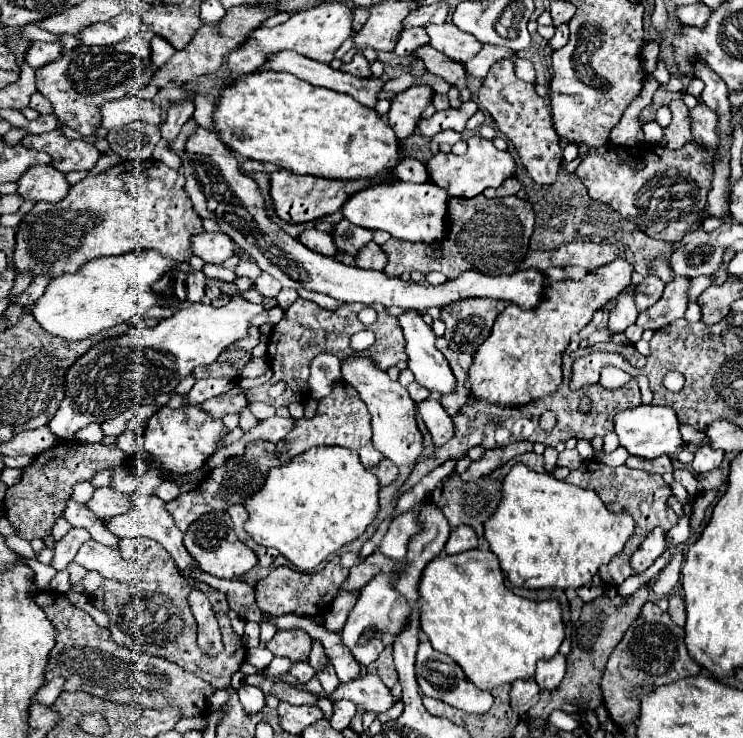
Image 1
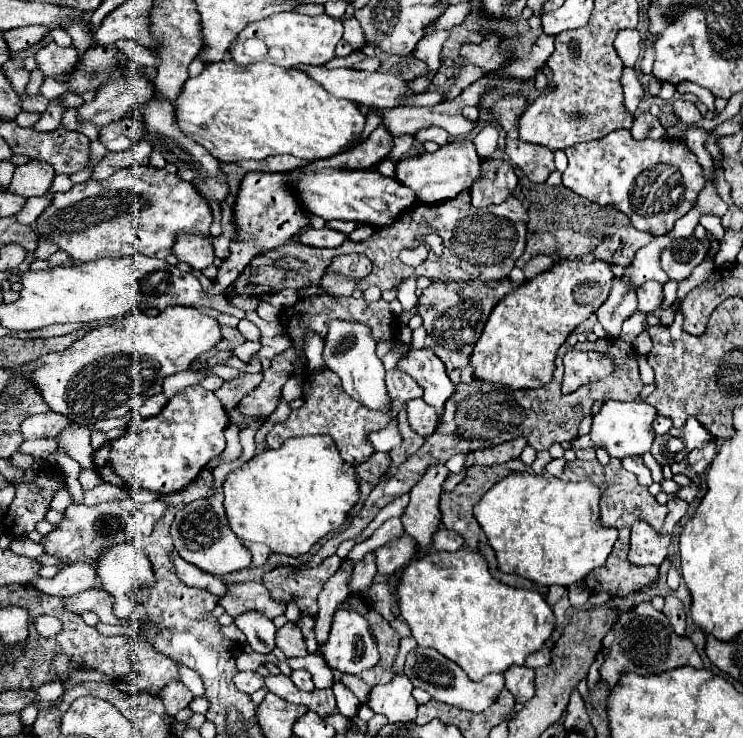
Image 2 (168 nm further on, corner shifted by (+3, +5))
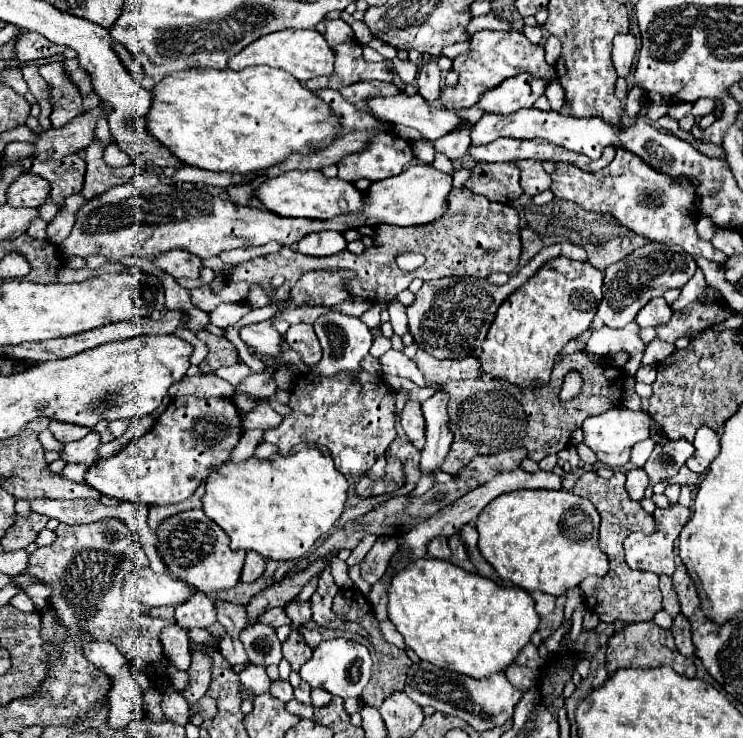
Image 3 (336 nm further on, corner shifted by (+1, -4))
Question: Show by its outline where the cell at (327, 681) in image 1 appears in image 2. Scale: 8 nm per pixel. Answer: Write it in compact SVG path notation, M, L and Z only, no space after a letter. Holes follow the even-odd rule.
M346 560L342 562L340 570L326 582L322 594L318 596L318 614L316 614L316 640L318 646L328 640L330 626L332 626L332 616L338 610L338 606L348 598L348 578L352 574L352 564Z

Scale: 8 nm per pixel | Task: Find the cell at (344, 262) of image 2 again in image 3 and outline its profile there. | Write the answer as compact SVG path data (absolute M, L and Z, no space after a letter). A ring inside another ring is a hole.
M310 271L310 273L304 273L304 277L300 277L298 283L292 287L288 301L298 307L302 307L302 305L336 307L350 297L348 291L344 289L344 277L352 279L352 273L348 273L348 271L340 271L340 273Z

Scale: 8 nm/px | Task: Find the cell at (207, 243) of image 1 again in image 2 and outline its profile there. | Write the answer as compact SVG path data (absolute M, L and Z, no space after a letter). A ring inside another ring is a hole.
M178 234L176 244L174 244L174 254L190 264L196 270L204 270L214 262L214 246L210 238L206 236L194 236L194 234Z

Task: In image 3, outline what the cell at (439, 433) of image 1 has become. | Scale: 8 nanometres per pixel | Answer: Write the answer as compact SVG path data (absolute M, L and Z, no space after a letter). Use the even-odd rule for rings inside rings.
M408 401L404 405L404 409L400 413L400 423L410 441L424 437L424 417L422 417L422 409L420 409L418 401Z

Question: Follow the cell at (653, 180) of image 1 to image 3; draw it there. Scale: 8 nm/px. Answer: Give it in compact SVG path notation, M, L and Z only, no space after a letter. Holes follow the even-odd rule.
M616 149L614 161L596 173L586 173L568 163L556 163L556 169L550 173L552 187L556 199L568 199L578 203L586 211L610 213L620 219L624 227L630 231L658 243L680 245L690 255L702 255L718 265L726 263L726 255L712 247L712 243L704 243L696 233L696 205L694 205L694 185L690 179L680 177L678 181L670 179L644 165L640 157L632 155L626 149Z

